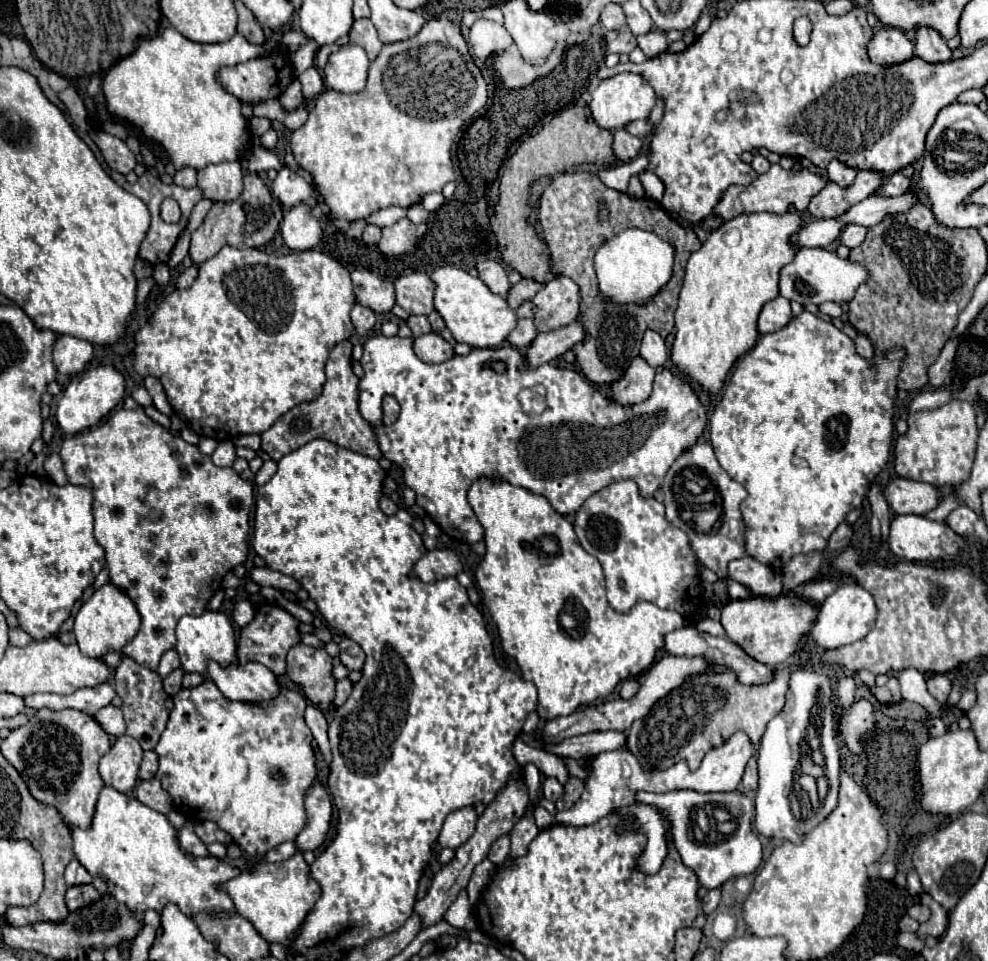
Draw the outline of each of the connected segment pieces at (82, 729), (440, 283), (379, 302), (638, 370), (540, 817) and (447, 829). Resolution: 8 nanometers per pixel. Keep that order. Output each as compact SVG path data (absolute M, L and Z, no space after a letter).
M40 709L28 725L18 727L2 743L4 757L16 767L32 797L58 809L64 823L88 829L96 811L104 781L98 775L98 761L110 751L110 737L88 715L76 709L50 711Z
M440 267L432 271L430 277L436 283L434 305L458 343L466 343L470 347L498 347L516 327L516 311L504 297L492 293L482 279L472 277L456 267Z
M352 271L356 301L370 307L374 313L390 313L396 305L394 285L386 279L372 275L370 271Z
M636 357L630 363L628 373L620 381L612 383L612 401L620 405L632 405L648 399L652 393L654 375L656 369L650 367L642 357Z
M540 805L534 809L534 819L536 819L536 825L540 829L546 829L546 827L550 827L554 823L554 817L544 807L540 807Z
M462 807L462 809L452 811L444 821L438 843L442 847L458 849L462 843L466 843L472 837L476 821L478 821L478 815L474 807Z

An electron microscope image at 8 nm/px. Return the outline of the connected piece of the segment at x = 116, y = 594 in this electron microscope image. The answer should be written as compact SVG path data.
M106 583L104 587L94 591L94 595L80 607L74 619L74 635L78 647L84 655L94 659L102 659L106 653L120 653L122 647L134 639L138 629L140 629L140 615L134 603L130 601L130 597L126 597L126 593L122 593L112 583Z

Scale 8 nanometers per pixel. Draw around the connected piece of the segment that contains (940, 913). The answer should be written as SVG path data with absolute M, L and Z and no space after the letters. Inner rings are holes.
M923 893L921 902L930 908L932 917L930 917L930 921L926 921L926 925L920 925L918 937L922 939L922 937L926 937L926 935L934 935L934 937L944 935L946 925L948 925L948 913L946 913L946 911L944 911L928 894Z

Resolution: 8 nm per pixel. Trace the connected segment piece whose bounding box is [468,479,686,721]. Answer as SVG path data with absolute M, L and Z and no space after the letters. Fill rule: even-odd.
M478 479L470 487L468 501L486 531L486 555L476 569L476 583L496 623L502 649L518 663L520 677L532 681L538 689L536 713L542 721L570 715L580 705L590 705L598 697L608 697L624 679L642 675L654 663L656 651L664 647L664 635L686 625L682 615L664 611L646 601L638 603L628 615L610 609L598 559L590 557L590 553L578 545L574 527L560 513L554 513L544 497L532 495L506 481ZM532 539L538 539L538 547L524 547L532 543ZM542 551L556 553L550 557Z

